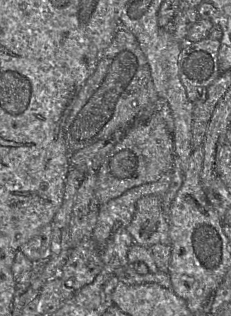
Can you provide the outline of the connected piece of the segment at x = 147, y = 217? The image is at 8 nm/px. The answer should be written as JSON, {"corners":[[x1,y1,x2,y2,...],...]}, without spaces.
{"corners":[[148,195,140,198,128,231,135,244,151,247,155,244,170,244,169,222,162,209,162,198]]}

